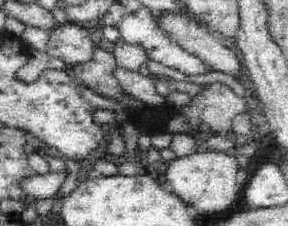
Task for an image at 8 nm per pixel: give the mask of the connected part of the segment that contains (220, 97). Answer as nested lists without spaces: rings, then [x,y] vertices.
[[[215,83],[207,86],[201,95],[192,97],[191,104],[179,113],[187,116],[196,129],[196,123],[204,121],[212,133],[232,135],[233,118],[243,114],[245,109],[245,99],[237,97],[231,88]]]

